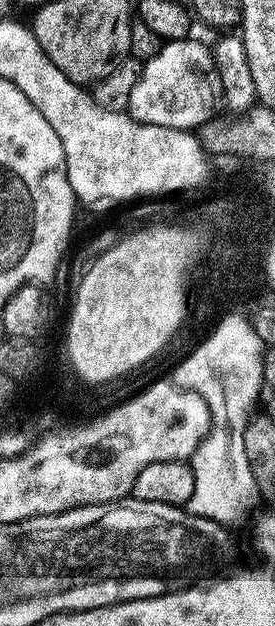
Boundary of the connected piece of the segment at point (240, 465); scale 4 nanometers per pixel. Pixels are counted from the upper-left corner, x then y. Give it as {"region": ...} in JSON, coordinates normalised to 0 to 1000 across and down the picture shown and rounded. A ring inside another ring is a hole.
{"region":[[[807,685],[764,693],[742,708],[720,714],[716,722],[691,728],[687,741],[713,762],[709,788],[673,805],[673,816],[684,823],[702,823],[731,829],[764,829],[778,835],[836,839],[833,835],[865,829],[876,819],[876,807],[905,791],[905,784],[931,783],[924,759],[913,756],[909,738],[898,735],[898,717],[884,704],[855,706],[833,703],[829,687]]]}

